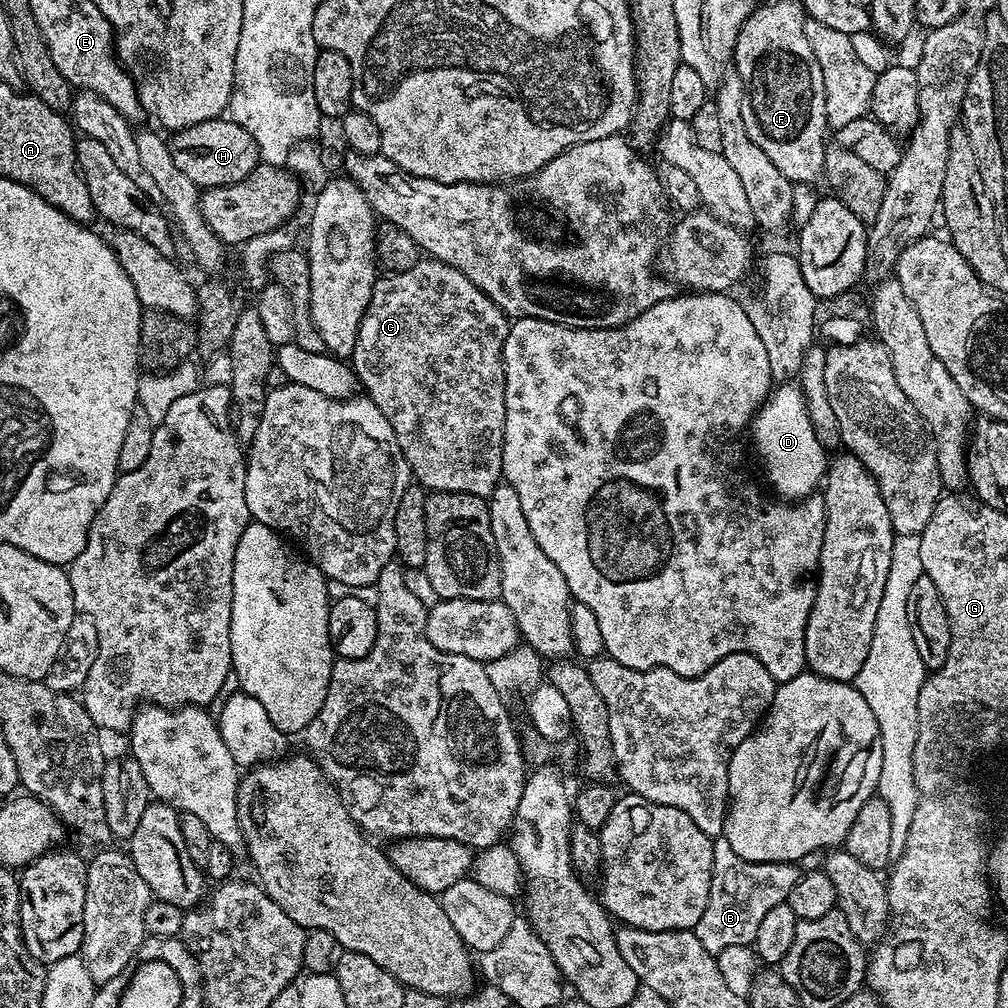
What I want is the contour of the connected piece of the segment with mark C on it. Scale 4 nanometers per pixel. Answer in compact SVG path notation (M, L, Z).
M421 258L410 270L377 279L360 323L350 367L368 399L386 414L415 483L428 492L461 492L488 498L502 482L504 343L509 327L509 317L496 303L486 298L462 270L454 270L441 260Z

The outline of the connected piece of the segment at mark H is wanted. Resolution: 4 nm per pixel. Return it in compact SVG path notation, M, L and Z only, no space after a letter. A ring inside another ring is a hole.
M231 118L207 120L198 122L198 126L184 128L171 137L170 147L174 166L178 166L178 170L182 170L182 174L186 174L186 178L190 178L190 182L194 182L201 190L242 182L242 178L250 175L256 169L256 165L261 163L260 151L254 138L250 138L250 134L246 134L246 130L242 130L242 126L238 126Z

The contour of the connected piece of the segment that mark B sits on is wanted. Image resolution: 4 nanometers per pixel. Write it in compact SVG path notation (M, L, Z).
M715 837L712 841L712 877L710 898L702 918L698 918L694 929L698 942L713 954L726 950L726 946L749 946L758 934L762 917L774 910L774 906L785 903L799 882L802 872L795 863L755 864L743 860L731 849L727 838Z

